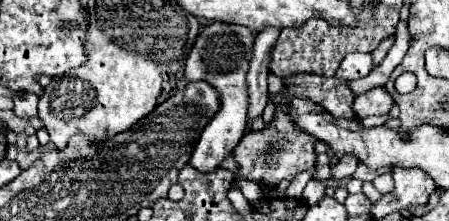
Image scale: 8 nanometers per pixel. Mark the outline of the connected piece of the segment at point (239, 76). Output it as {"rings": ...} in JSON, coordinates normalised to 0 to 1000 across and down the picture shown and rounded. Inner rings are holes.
{"rings":[[[468,100],[445,145],[450,154],[441,154],[419,244],[405,353],[414,371],[441,371],[441,362],[463,371],[490,425],[490,489],[468,543],[468,561],[459,561],[423,715],[423,742],[445,778],[472,778],[521,679],[521,661],[535,643],[552,570],[548,335],[561,262],[561,217],[566,217],[566,145],[548,118],[499,109],[499,100]]]}

